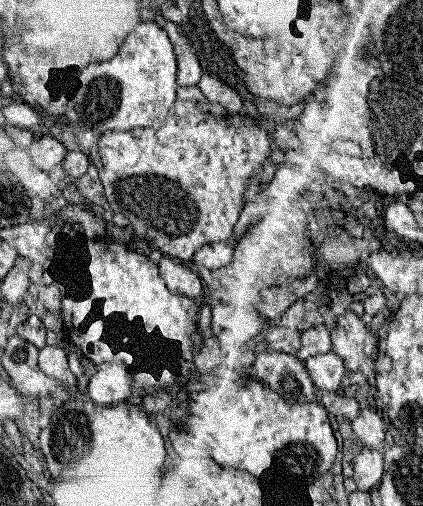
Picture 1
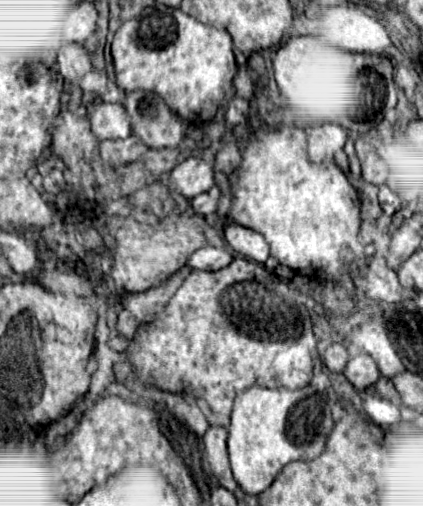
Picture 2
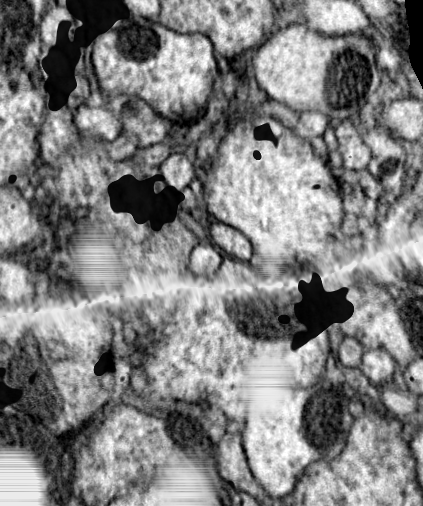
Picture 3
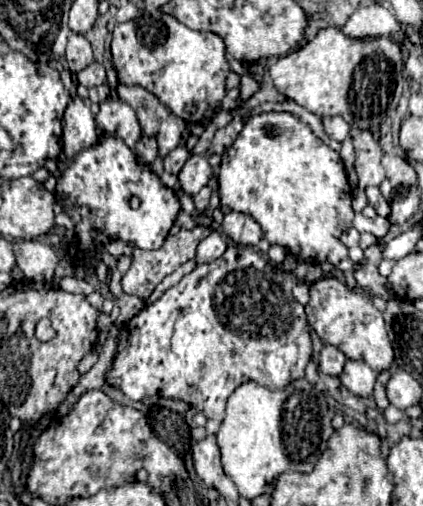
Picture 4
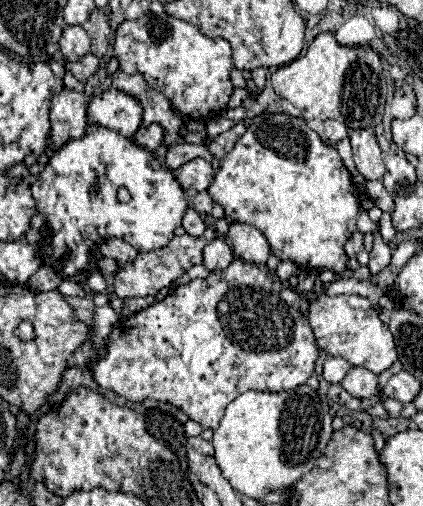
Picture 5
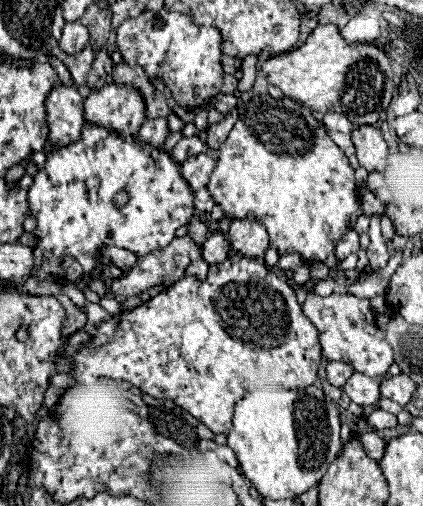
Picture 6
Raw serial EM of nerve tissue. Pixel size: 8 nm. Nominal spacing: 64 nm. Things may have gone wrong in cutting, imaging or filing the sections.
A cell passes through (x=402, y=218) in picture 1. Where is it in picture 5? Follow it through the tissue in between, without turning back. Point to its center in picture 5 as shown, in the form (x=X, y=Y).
(x=18, y=262)

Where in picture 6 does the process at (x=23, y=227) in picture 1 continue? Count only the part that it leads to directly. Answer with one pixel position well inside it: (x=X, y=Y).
(x=379, y=254)

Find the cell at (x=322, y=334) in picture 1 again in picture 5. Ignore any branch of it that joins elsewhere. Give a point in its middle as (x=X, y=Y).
(x=150, y=137)

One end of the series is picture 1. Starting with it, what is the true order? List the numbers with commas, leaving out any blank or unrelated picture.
1, 2, 3, 4, 5, 6

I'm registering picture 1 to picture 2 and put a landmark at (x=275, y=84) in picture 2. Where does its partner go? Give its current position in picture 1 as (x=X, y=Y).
(x=162, y=433)

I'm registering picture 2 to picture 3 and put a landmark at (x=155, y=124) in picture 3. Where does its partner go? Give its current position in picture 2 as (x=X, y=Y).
(x=170, y=122)

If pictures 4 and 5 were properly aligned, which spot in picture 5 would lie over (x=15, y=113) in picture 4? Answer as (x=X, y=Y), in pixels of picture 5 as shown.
(x=4, y=107)

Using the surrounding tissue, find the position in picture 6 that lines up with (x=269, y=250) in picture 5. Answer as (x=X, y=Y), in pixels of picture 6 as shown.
(x=268, y=244)

